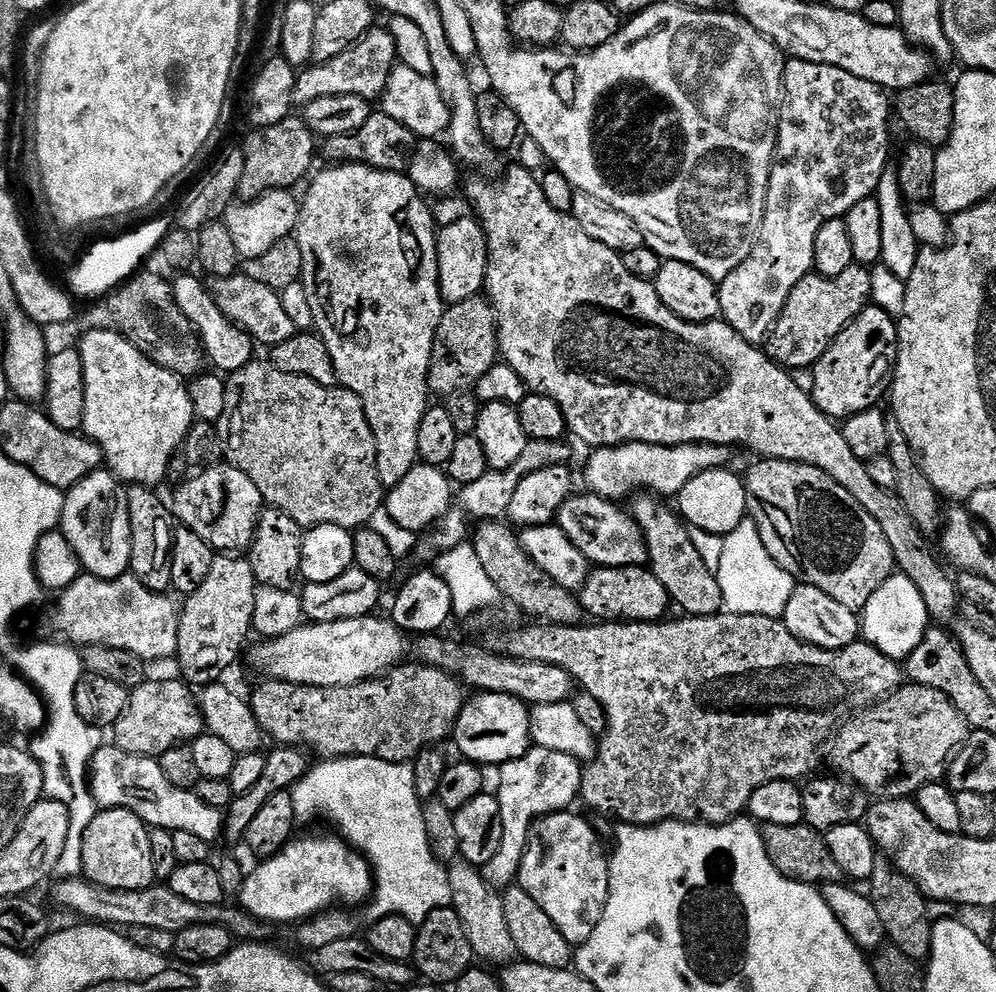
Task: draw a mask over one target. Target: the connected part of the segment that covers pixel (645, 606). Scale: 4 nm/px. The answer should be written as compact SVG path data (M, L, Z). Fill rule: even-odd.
M647 567L601 568L589 571L578 599L583 611L600 622L660 622L669 615L666 586Z

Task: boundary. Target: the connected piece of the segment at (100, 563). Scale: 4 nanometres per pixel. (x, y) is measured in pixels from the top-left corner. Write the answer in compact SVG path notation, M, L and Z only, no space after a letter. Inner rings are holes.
M91 472L82 482L67 489L59 531L80 560L81 569L89 576L116 580L129 571L132 563L130 514L125 485L111 472Z

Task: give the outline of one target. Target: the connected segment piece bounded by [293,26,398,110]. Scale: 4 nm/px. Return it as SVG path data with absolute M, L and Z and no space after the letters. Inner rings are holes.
M376 26L344 53L330 58L330 62L305 67L294 82L293 105L302 110L317 98L330 98L338 94L354 94L369 102L379 101L388 88L388 79L397 64L394 38L387 27Z

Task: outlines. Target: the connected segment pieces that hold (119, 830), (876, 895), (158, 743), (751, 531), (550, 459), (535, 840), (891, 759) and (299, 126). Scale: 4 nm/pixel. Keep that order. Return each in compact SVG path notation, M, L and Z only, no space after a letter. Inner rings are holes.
M125 808L97 811L94 822L82 842L83 879L110 890L143 890L153 887L156 860L152 857L152 836L147 824L138 814Z
M877 855L874 862L874 874L869 881L870 897L884 924L885 937L904 954L923 963L931 956L932 921L927 914L928 900L906 875L897 870L888 857Z
M149 679L142 686L131 689L128 709L114 725L115 747L135 756L162 757L171 748L179 748L196 740L205 731L204 716L198 696L184 680Z
M745 518L730 535L723 539L725 549L716 573L716 581L722 590L724 608L734 616L783 617L798 581L785 568L778 566L774 558L770 558L755 520Z
M529 439L521 457L506 471L493 472L488 470L482 478L479 478L476 482L461 487L458 494L458 506L449 509L443 522L438 524L429 535L428 542L431 549L436 552L448 551L457 548L458 545L467 541L470 530L466 528L464 513L476 518L478 522L499 521L503 519L508 513L514 492L518 490L518 486L521 485L522 478L528 477L530 474L549 468L550 466L568 464L571 461L571 456L571 448L561 439L552 441ZM459 504L462 509L459 508ZM445 535L452 536L452 540L448 540L448 544L440 544L440 536Z
M553 812L532 824L517 883L528 872L536 872L536 884L524 889L546 911L562 936L573 946L579 946L589 940L604 913L609 896L610 858L595 827L574 813Z
M909 683L880 703L843 721L830 744L832 764L841 777L863 788L869 797L885 800L912 798L920 788L945 779L950 757L965 743L968 731L968 724L960 717L950 698L946 698L946 694L933 688L924 688L921 684Z
M289 118L249 133L248 141L242 144L245 166L238 193L241 201L256 200L267 192L295 189L295 184L313 171L312 159L318 156L318 140L302 118Z

